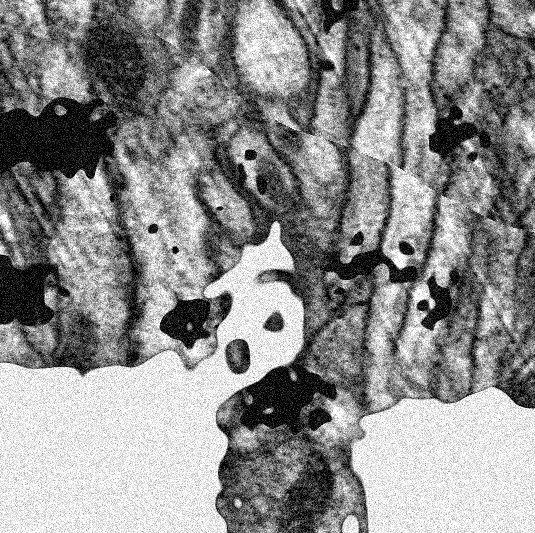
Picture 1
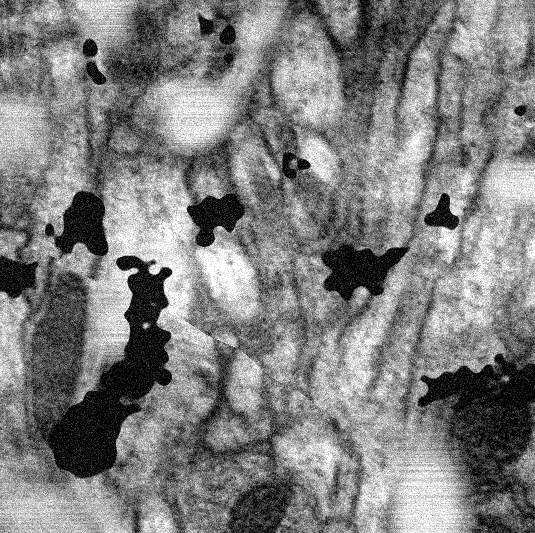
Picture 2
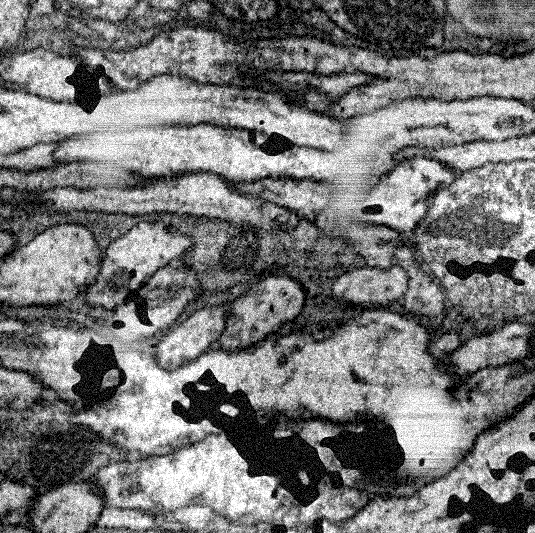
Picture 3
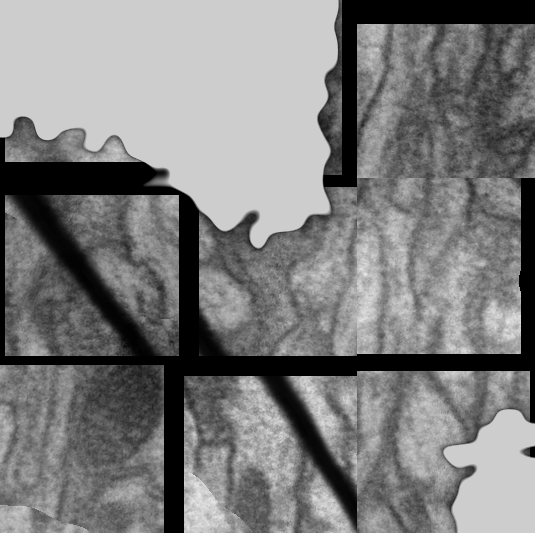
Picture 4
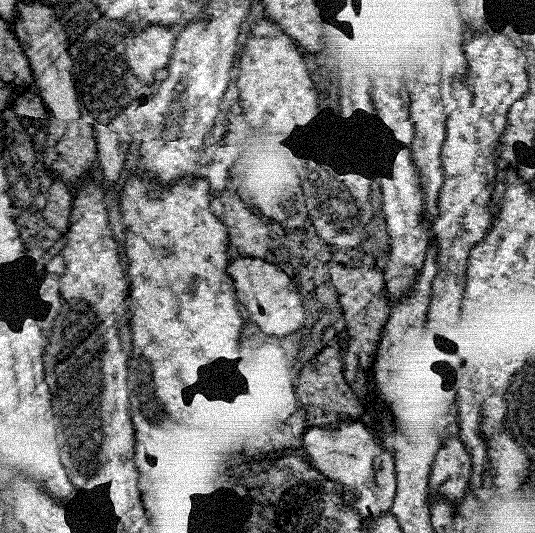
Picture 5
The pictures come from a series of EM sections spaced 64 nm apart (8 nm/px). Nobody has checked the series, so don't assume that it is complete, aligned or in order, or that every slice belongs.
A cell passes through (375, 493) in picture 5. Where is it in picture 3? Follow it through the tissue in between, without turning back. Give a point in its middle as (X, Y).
(399, 199)

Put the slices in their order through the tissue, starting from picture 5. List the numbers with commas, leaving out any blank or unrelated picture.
5, 2, 4, 1, 3

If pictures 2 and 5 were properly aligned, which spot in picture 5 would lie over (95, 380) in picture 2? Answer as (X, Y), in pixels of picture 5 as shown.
(120, 400)

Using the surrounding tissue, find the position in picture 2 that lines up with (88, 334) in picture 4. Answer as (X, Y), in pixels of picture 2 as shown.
(206, 498)

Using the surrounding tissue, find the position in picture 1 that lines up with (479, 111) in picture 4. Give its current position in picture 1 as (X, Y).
(529, 272)

